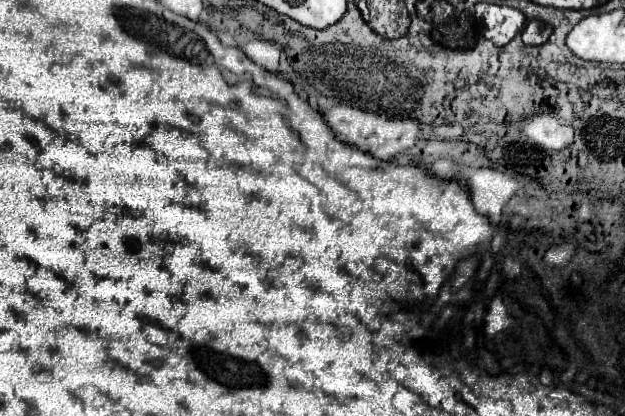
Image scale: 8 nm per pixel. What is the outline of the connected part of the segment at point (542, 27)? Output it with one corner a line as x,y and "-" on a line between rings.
531,19
531,21
525,25
521,37
523,37
523,43
525,43
525,45
543,45
543,43
549,39
551,31
553,31
553,27
549,27
549,23

